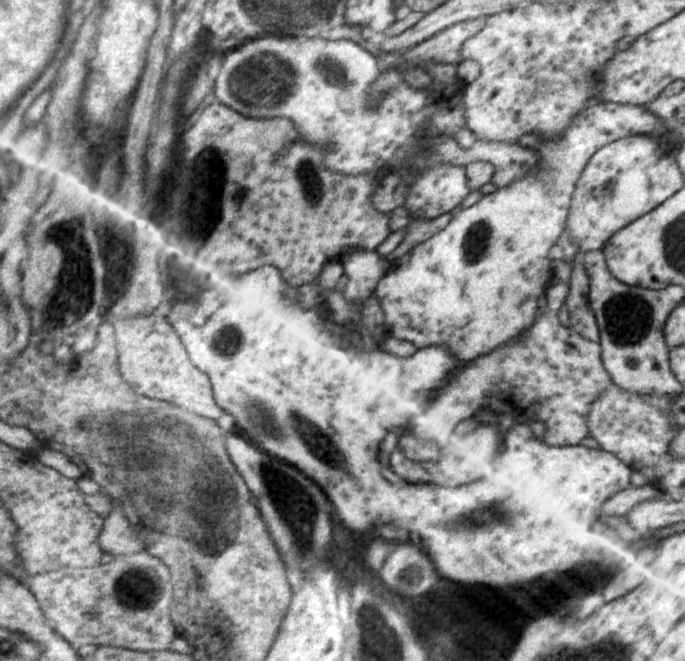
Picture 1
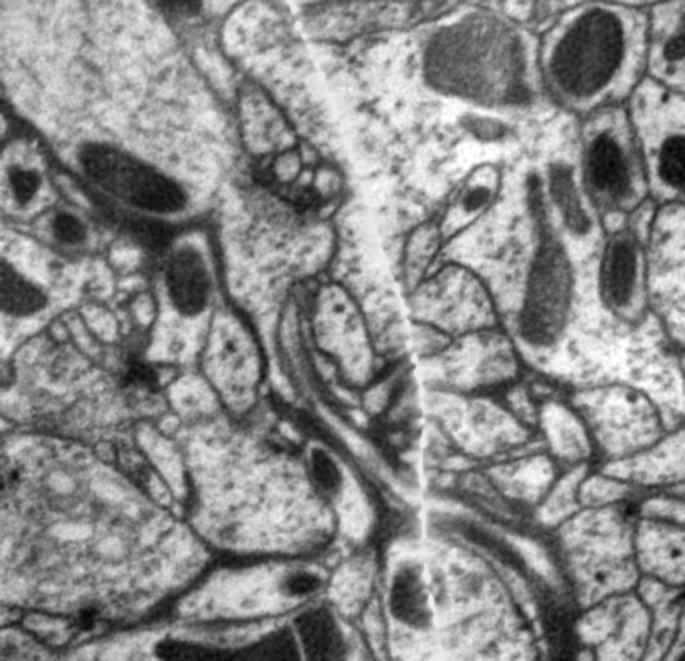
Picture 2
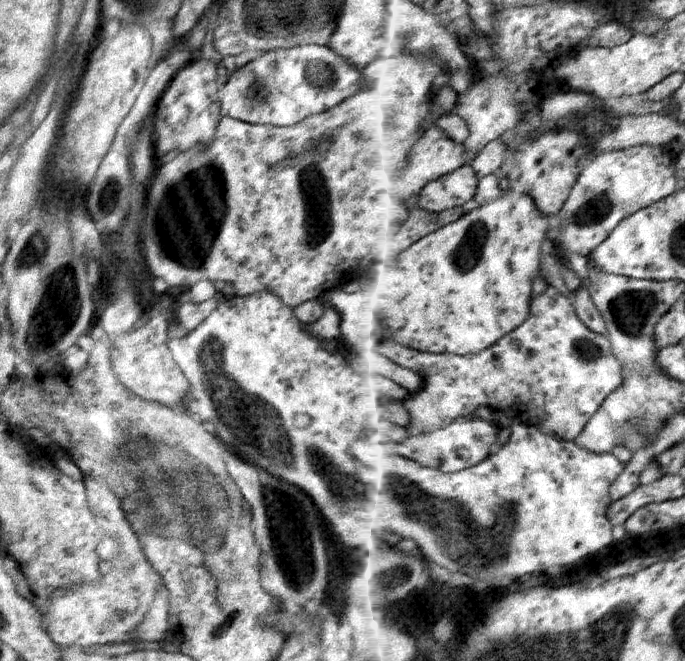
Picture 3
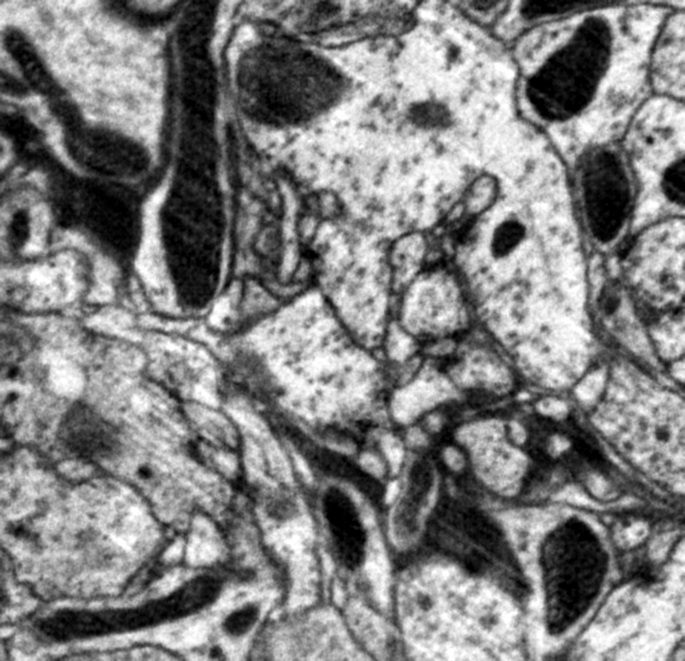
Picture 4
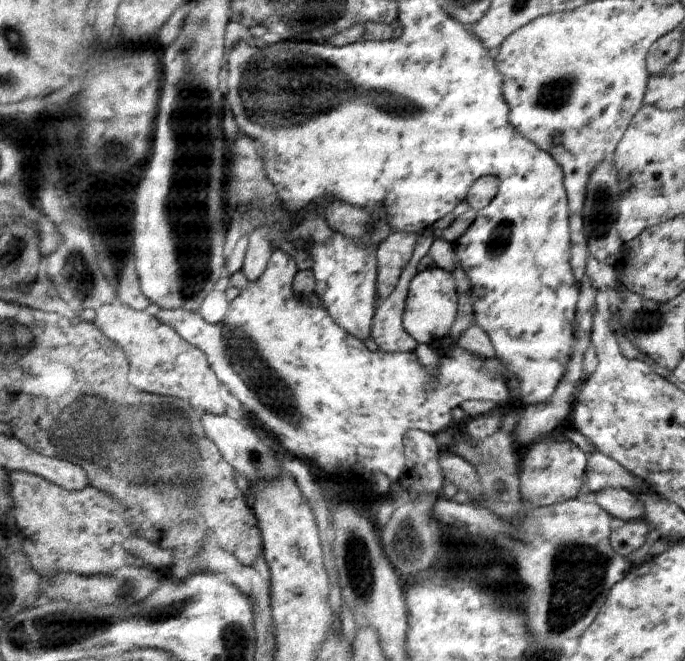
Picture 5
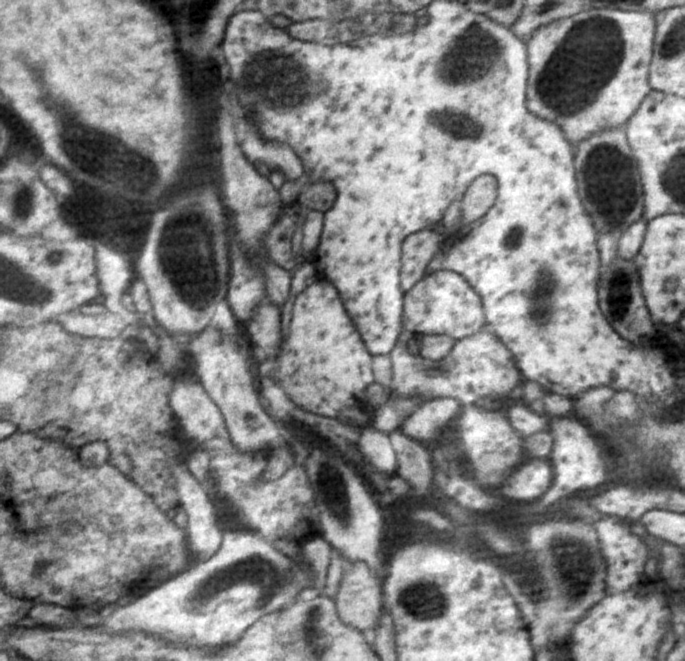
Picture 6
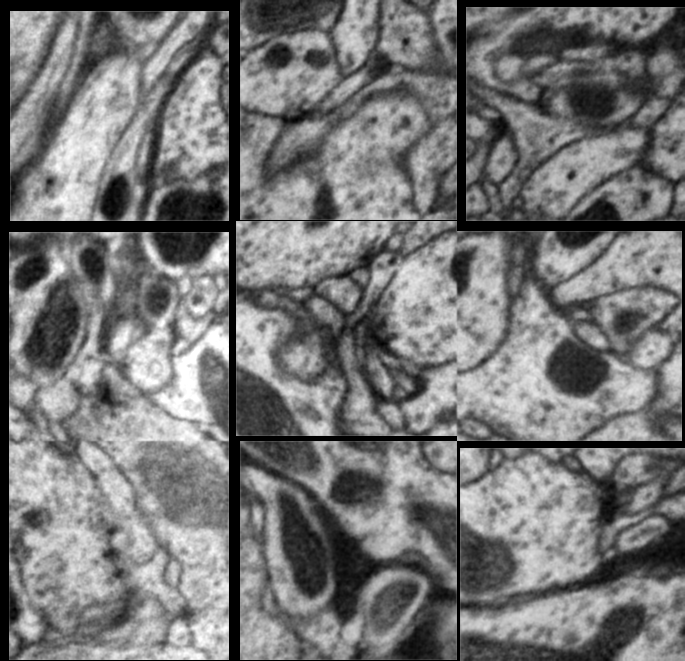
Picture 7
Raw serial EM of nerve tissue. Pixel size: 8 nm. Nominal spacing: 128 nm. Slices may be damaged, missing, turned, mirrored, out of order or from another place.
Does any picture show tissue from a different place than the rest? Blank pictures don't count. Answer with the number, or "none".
none

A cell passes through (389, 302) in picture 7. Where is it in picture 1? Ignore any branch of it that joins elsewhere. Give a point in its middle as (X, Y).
(476, 286)

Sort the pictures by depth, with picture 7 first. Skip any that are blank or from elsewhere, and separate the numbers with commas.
7, 3, 1, 5, 4, 6, 2

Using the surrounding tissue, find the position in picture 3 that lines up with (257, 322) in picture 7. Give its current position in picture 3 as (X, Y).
(250, 335)

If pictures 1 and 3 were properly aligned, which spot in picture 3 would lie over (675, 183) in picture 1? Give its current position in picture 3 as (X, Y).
(681, 179)

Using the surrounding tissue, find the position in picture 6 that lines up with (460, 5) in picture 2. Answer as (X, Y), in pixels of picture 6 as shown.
(461, 10)

